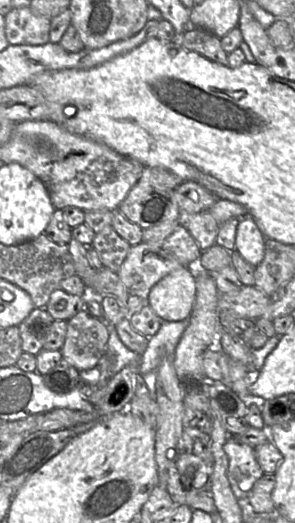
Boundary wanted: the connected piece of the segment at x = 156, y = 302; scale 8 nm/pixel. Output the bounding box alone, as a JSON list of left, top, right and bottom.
[147,266,196,321]

